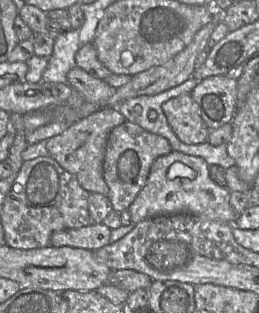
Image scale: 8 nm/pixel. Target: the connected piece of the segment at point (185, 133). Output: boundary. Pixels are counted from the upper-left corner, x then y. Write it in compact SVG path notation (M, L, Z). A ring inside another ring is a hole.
M190 93L171 98L162 104L168 124L185 144L208 142L210 129L204 122L198 104Z

